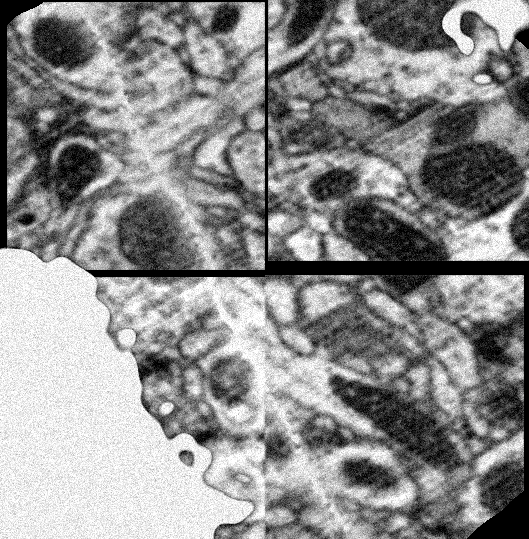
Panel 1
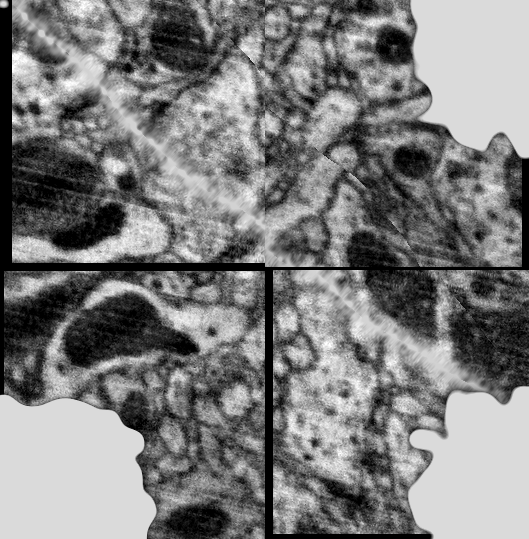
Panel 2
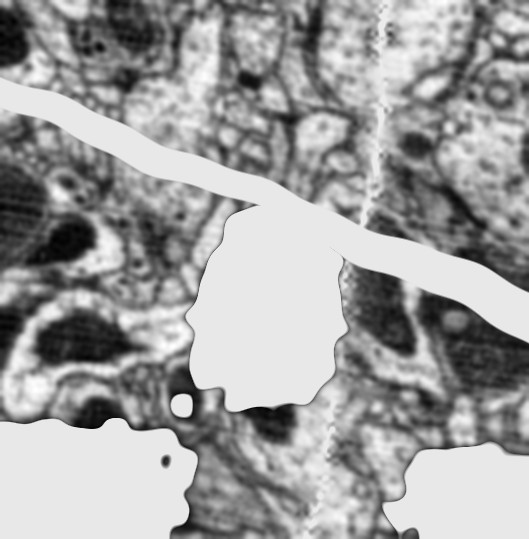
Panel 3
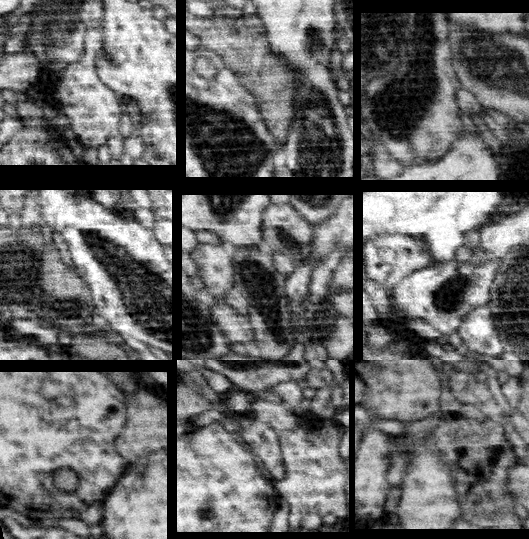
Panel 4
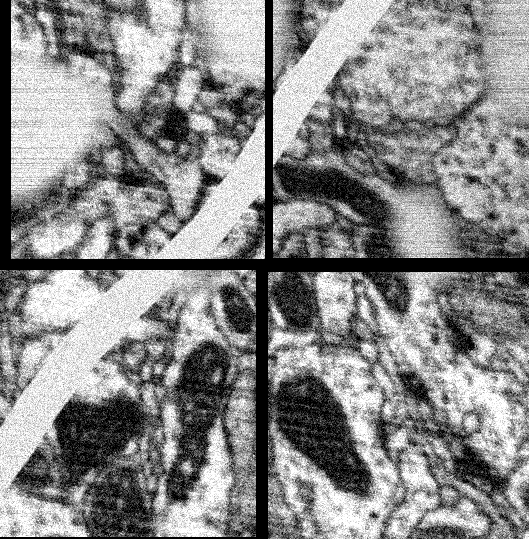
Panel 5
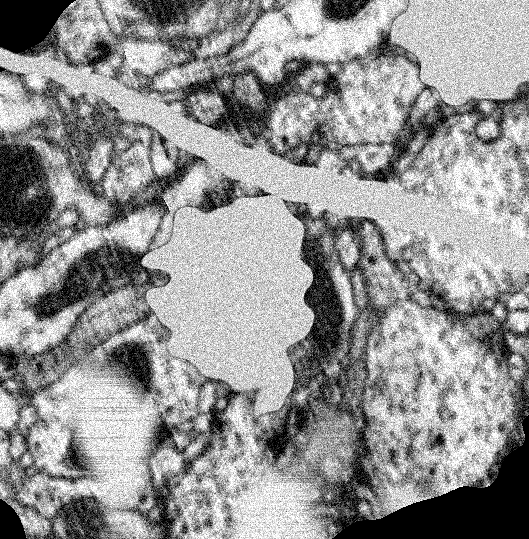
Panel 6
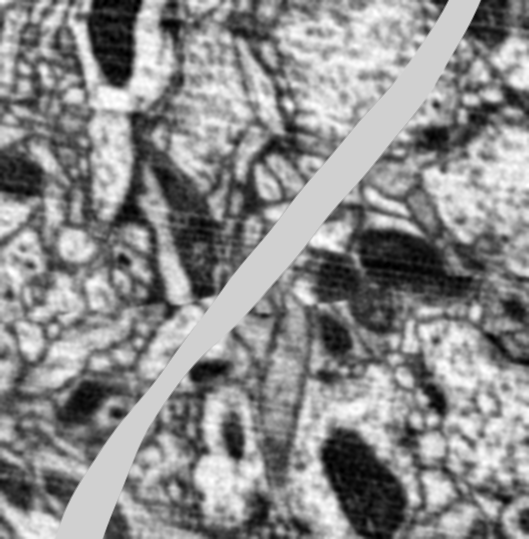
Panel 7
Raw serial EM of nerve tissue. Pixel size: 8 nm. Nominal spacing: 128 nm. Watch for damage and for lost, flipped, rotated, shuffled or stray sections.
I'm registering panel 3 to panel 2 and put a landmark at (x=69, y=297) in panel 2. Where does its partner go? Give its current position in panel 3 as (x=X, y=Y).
(x=25, y=309)

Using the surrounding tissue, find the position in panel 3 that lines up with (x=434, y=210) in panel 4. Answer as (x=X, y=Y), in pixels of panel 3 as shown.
(x=86, y=327)

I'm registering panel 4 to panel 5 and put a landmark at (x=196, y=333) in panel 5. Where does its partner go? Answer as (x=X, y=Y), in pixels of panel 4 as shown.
(x=332, y=216)

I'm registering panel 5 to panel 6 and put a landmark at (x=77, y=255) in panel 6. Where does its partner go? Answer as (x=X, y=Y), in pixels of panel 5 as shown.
(x=181, y=397)

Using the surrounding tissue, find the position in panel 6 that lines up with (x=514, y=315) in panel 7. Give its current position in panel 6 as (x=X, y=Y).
(x=318, y=437)

